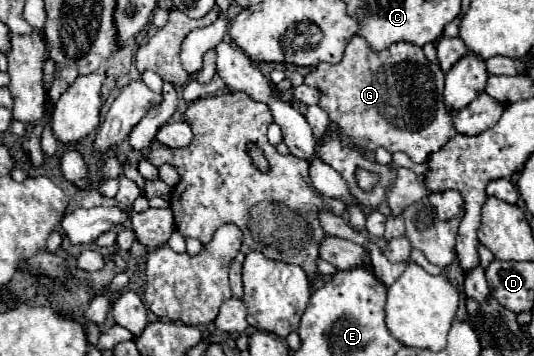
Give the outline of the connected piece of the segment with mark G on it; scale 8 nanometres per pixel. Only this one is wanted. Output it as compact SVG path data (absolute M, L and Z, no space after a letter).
M353 36L345 48L343 60L337 64L321 62L305 76L305 84L321 90L319 106L329 114L329 120L365 150L377 150L383 146L391 154L405 152L415 164L421 164L429 154L437 152L457 134L451 110L443 100L443 70L431 68L431 62L425 58L421 46L411 42L395 42L387 50L375 52L363 36Z

